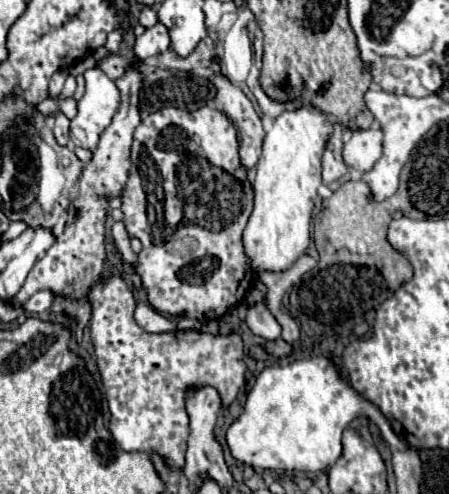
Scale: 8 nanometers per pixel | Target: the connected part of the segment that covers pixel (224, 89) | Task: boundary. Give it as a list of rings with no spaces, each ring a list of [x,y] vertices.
[[[213,62],[209,70],[213,72],[207,80],[215,86],[215,98],[213,98],[215,108],[223,112],[229,118],[229,122],[233,122],[233,126],[237,128],[241,166],[245,170],[251,170],[257,166],[261,154],[261,142],[265,136],[261,118],[253,102],[243,94],[243,90],[233,86],[229,78],[221,74],[219,62]]]

